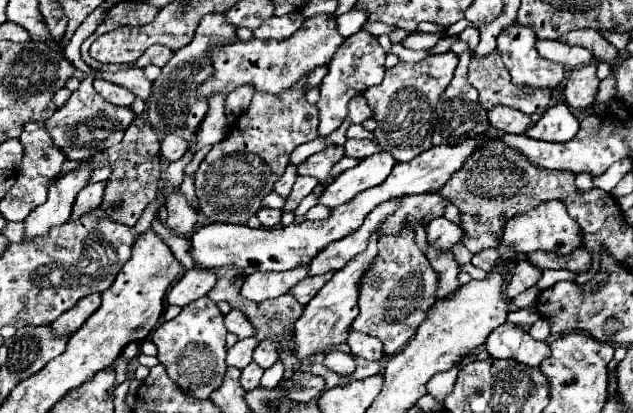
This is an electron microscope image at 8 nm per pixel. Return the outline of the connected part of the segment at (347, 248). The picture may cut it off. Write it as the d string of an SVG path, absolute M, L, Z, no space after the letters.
M389 201L389 203L379 205L379 209L373 209L367 215L367 221L363 223L363 229L359 229L359 233L351 233L351 237L347 237L347 241L335 241L335 245L327 245L327 249L323 249L323 253L319 253L319 257L315 257L315 261L311 261L309 275L323 275L329 271L339 271L355 255L363 253L363 249L367 249L367 237L371 237L371 233L375 233L375 225L379 225L379 221L383 221L383 217L387 217L387 213L395 211L395 205L399 205L399 203Z

